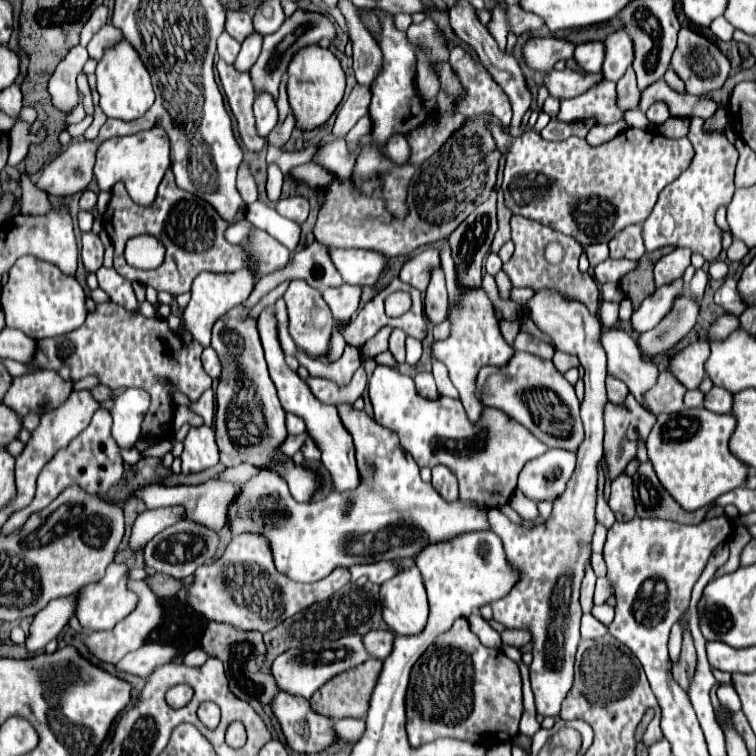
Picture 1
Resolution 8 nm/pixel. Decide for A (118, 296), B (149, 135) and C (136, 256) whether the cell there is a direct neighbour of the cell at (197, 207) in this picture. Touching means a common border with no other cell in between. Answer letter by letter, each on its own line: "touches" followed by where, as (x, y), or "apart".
A: touches (121, 275)
B: touches (132, 198)
C: touches (140, 268)

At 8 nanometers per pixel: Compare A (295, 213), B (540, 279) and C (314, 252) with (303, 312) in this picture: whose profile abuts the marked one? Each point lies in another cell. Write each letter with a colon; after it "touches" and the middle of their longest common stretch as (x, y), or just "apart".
A: apart
B: apart
C: touches (306, 283)

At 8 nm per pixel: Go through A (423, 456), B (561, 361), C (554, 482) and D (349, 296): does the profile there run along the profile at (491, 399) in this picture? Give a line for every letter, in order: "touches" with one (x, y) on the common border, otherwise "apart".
A: touches (519, 423)
B: touches (556, 367)
C: touches (562, 449)
D: apart

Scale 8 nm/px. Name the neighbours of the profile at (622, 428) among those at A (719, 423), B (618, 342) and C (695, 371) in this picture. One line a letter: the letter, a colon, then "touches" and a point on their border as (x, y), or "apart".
A: touches (650, 430)
B: touches (638, 402)
C: apart

